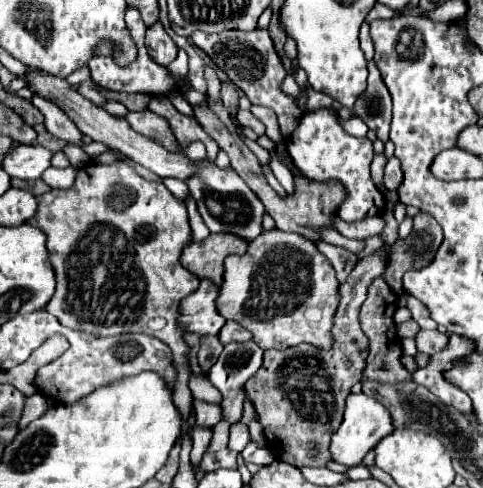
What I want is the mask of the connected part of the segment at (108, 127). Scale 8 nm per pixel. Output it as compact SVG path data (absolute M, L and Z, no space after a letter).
M33 72L27 76L29 82L31 82L31 90L33 92L39 92L43 94L45 98L51 98L53 102L57 102L61 106L61 110L65 110L65 114L77 124L77 128L85 134L85 136L91 136L95 142L103 142L105 146L113 148L113 150L119 150L123 152L125 156L129 156L133 162L145 166L147 170L159 174L161 178L163 176L171 176L171 178L177 178L177 180L185 180L193 174L193 162L183 154L173 154L173 152L167 152L163 146L159 146L157 142L133 132L133 128L129 126L129 122L125 118L117 118L117 116L111 116L109 112L105 112L103 108L95 106L93 102L89 102L87 98L83 98L77 90L73 90L65 80L57 78L57 76L51 76L47 72Z

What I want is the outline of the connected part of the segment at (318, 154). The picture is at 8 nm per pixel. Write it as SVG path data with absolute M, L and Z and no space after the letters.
M315 110L305 112L299 120L297 130L287 140L287 152L293 158L293 164L305 172L311 180L329 180L339 178L343 186L349 192L349 202L341 204L339 218L345 222L357 222L367 216L381 214L385 210L385 198L377 190L377 186L371 182L369 176L369 164L373 160L373 142L365 138L349 136L339 122L335 120L335 114L329 110Z

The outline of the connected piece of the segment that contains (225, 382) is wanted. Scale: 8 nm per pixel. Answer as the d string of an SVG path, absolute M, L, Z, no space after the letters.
M249 342L225 344L219 360L209 368L209 382L223 394L223 418L235 424L245 404L245 384L261 368L263 350Z

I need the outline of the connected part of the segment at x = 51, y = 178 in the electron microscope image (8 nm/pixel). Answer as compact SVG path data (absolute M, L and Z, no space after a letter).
M49 168L45 170L45 174L41 176L45 184L49 184L51 188L69 188L75 180L75 168L65 168L65 170L57 170L57 168Z

